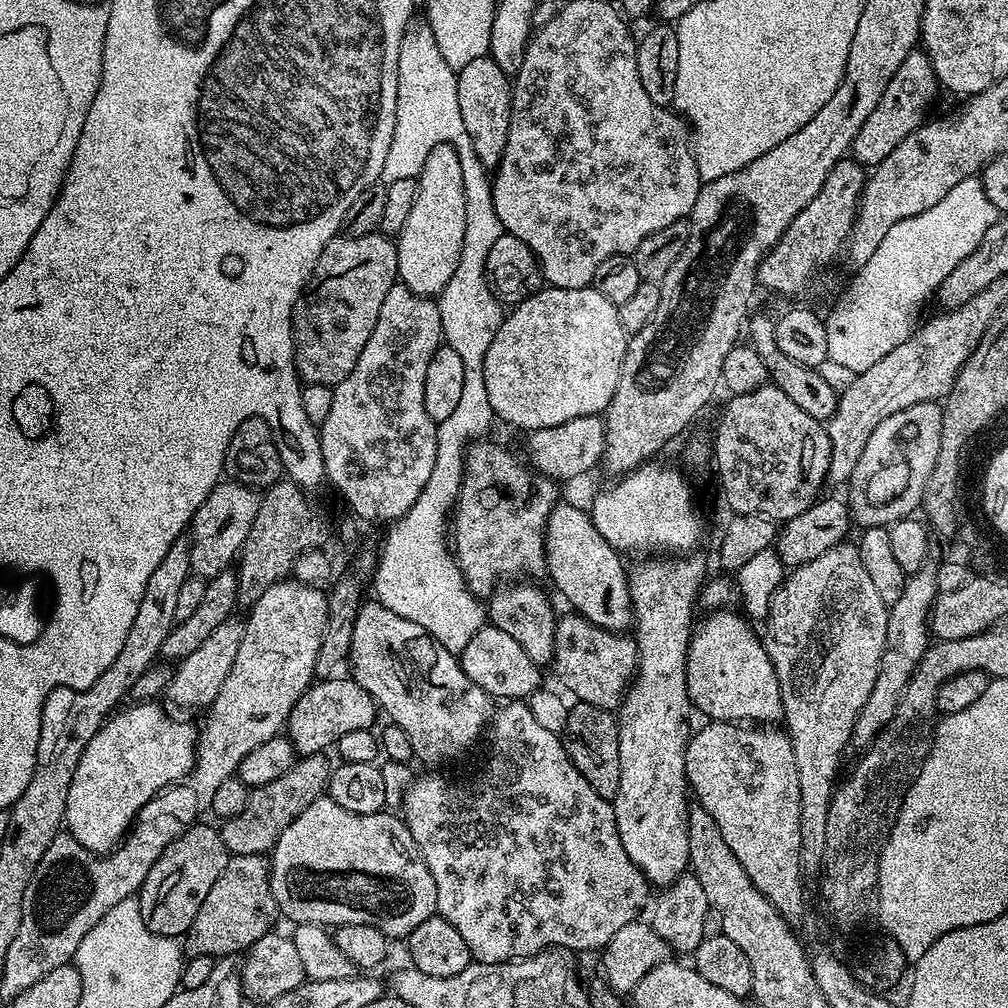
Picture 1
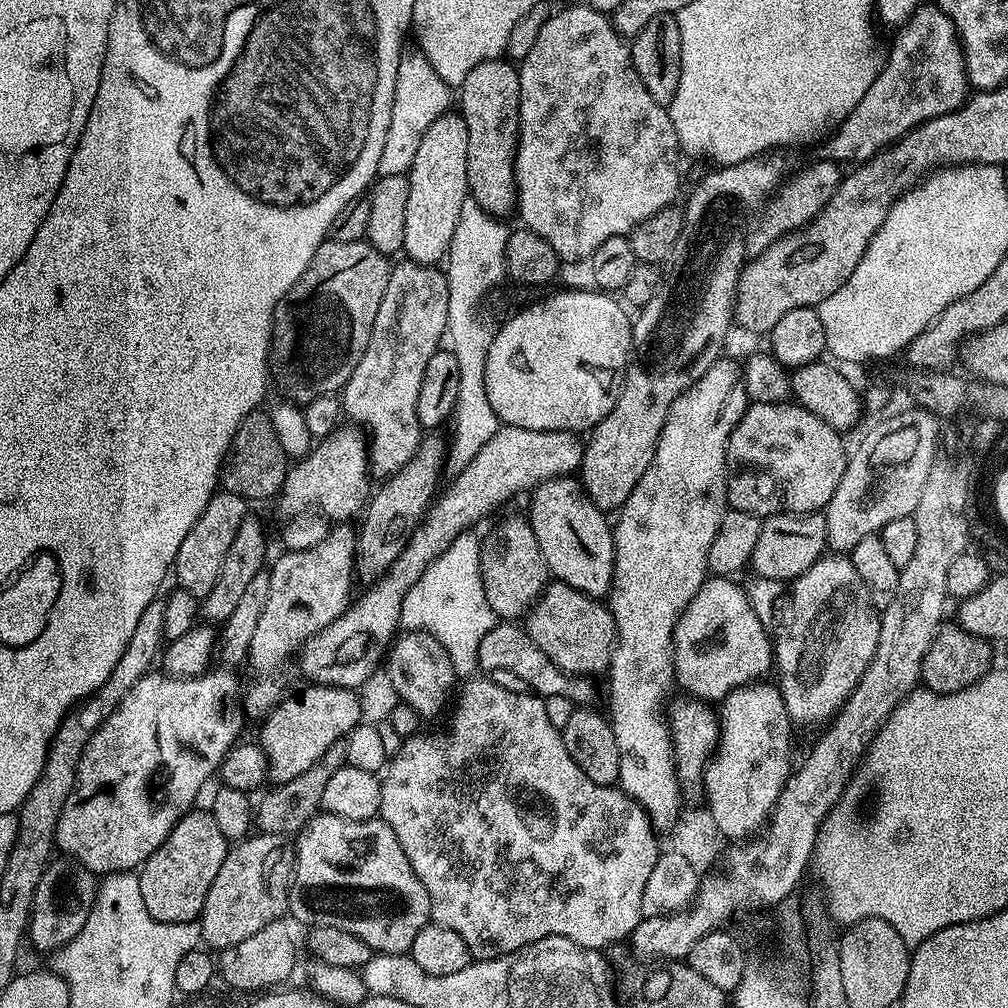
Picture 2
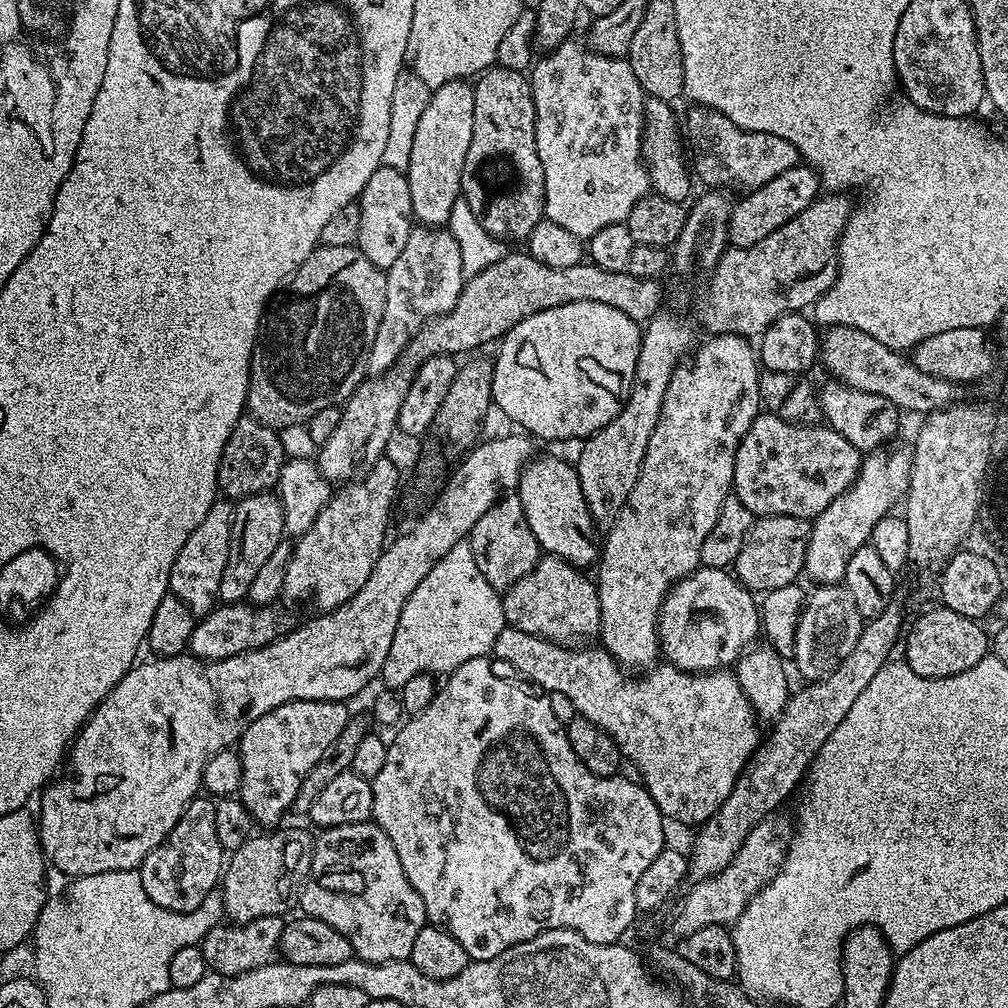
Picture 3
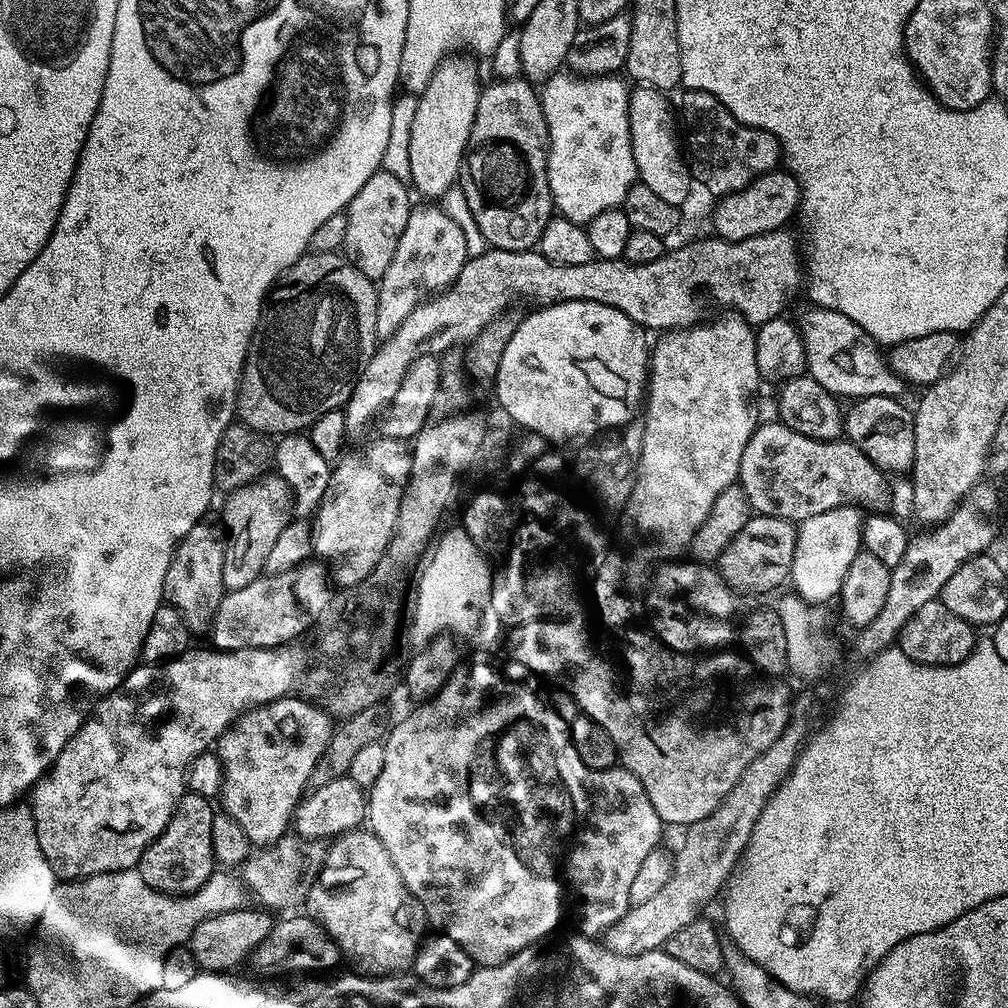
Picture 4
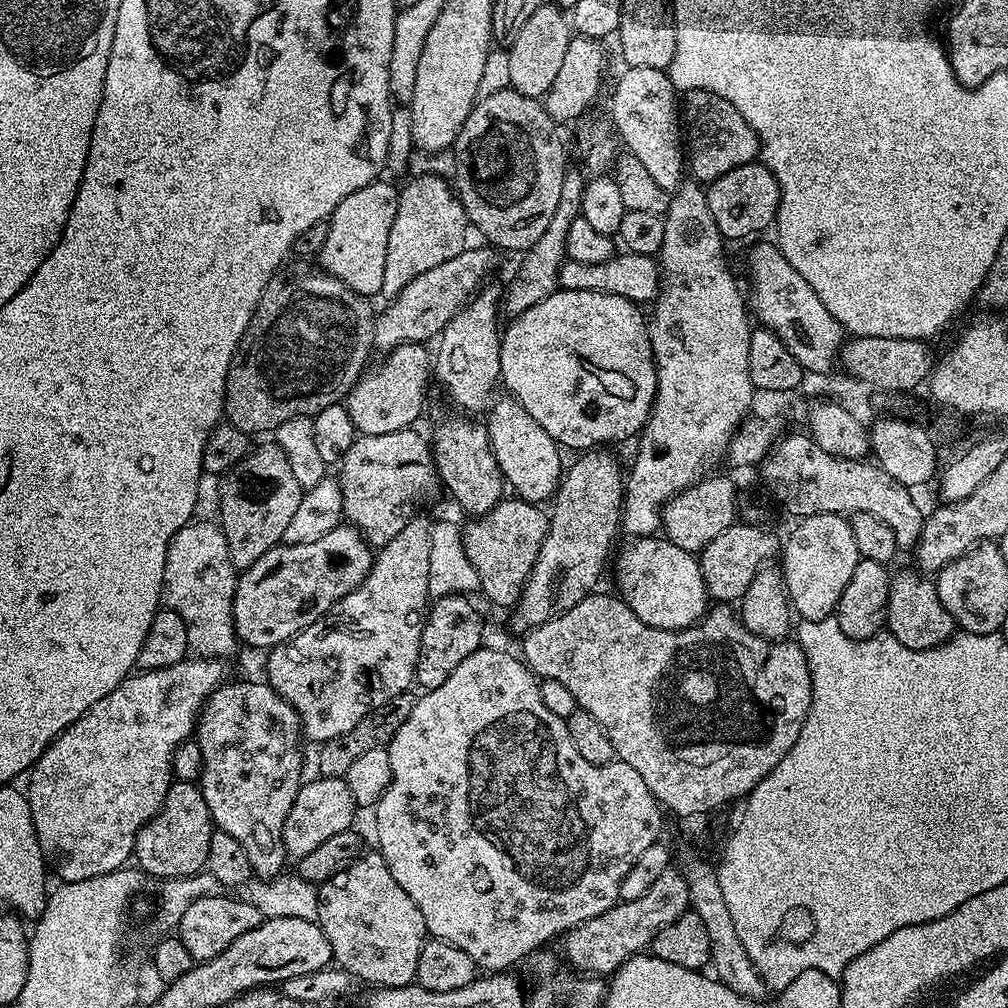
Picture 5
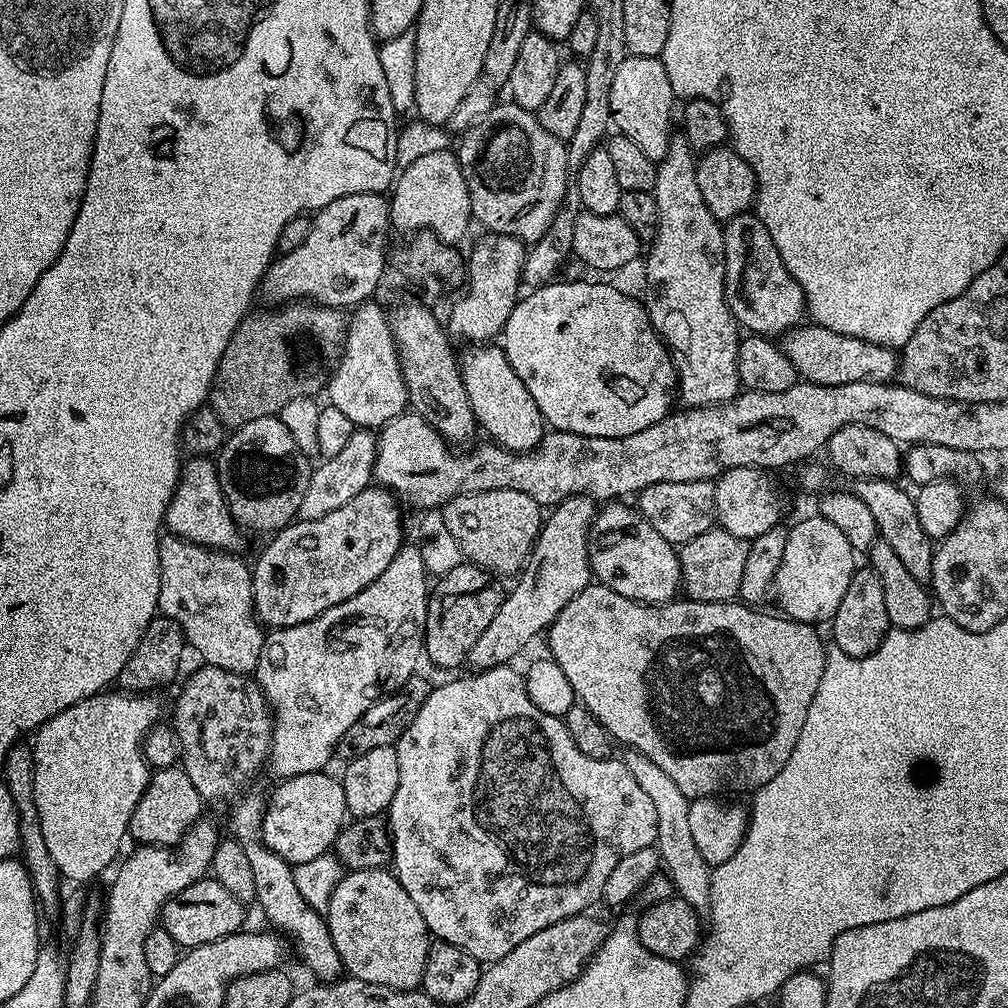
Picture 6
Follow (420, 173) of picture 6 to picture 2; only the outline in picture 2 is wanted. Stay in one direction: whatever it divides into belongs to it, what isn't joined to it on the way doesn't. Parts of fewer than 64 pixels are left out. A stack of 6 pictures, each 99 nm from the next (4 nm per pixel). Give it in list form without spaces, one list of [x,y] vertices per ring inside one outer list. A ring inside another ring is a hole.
[[[407,258],[401,261],[401,264],[391,265],[386,294],[382,294],[382,306],[378,306],[366,350],[342,389],[343,415],[347,419],[349,416],[352,419],[349,421],[370,437],[367,441],[368,463],[371,475],[379,478],[392,477],[406,467],[420,446],[422,429],[418,422],[418,394],[422,390],[426,366],[441,347],[440,339],[443,341],[448,331],[450,290],[443,271],[431,264],[415,264]]]

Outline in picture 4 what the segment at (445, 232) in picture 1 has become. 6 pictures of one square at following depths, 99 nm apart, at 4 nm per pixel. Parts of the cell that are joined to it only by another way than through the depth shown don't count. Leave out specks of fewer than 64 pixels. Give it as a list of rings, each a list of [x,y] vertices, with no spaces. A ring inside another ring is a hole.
[[[452,54],[434,70],[430,86],[418,96],[418,111],[410,126],[410,184],[424,196],[440,196],[452,183],[457,183],[462,172],[464,154],[468,151],[470,130],[478,110],[482,91],[476,64],[464,56]]]

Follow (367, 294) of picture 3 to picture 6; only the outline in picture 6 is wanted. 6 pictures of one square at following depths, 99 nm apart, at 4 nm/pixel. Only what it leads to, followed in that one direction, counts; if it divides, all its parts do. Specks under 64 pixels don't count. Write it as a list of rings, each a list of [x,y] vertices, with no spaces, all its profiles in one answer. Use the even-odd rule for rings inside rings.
[[[289,302],[272,310],[269,316],[245,316],[244,323],[238,326],[226,354],[220,360],[210,393],[212,413],[225,429],[241,428],[254,418],[275,416],[288,402],[305,398],[316,398],[327,389],[328,377],[336,366],[346,343],[346,316],[341,309],[327,308],[324,304],[311,302]]]

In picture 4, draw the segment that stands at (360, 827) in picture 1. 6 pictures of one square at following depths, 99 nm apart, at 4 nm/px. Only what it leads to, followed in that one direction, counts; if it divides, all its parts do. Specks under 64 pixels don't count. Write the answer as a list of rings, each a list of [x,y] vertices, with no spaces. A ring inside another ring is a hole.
[[[370,830],[343,832],[327,845],[324,868],[318,874],[314,886],[310,886],[310,890],[308,891],[306,912],[307,915],[311,916],[313,920],[317,920],[317,922],[325,928],[330,934],[330,938],[334,938],[334,942],[340,947],[341,957],[343,957],[345,961],[349,960],[349,962],[356,967],[355,971],[357,973],[367,974],[369,976],[390,976],[393,974],[407,973],[414,962],[416,951],[420,949],[420,941],[425,939],[426,936],[426,931],[424,932],[424,928],[426,929],[424,911],[418,902],[418,898],[414,898],[414,894],[410,894],[408,887],[402,882],[402,874],[398,874],[394,862],[390,862],[390,854],[386,854],[386,846],[382,846],[380,839]]]

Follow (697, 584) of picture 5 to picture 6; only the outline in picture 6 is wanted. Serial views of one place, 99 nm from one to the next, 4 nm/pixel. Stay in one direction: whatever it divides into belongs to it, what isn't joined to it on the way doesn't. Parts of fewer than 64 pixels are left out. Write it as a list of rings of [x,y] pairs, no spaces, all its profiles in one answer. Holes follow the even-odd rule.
[[[608,502],[597,511],[592,517],[592,527],[588,534],[588,561],[592,567],[592,575],[599,583],[605,584],[610,590],[614,590],[614,594],[622,594],[622,598],[630,598],[636,600],[640,604],[666,604],[677,599],[678,593],[681,591],[680,582],[680,557],[677,549],[670,542],[666,542],[666,538],[662,538],[662,534],[658,534],[658,530],[654,530],[654,526],[650,526],[650,522],[646,522],[646,518],[635,507],[627,508],[624,502]]]

